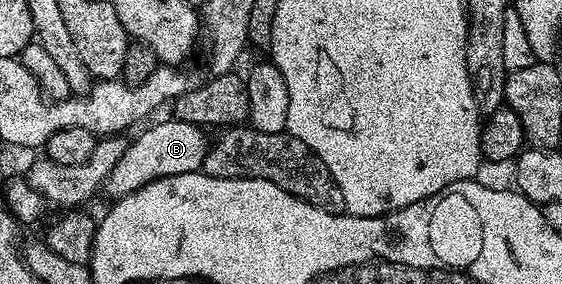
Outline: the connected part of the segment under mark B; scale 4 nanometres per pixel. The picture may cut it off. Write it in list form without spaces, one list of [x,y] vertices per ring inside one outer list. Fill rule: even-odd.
[[[170,121],[159,122],[156,126],[141,131],[135,139],[133,137],[130,139],[125,156],[121,156],[117,168],[109,172],[105,183],[106,193],[111,193],[112,199],[118,200],[129,192],[137,192],[137,188],[149,184],[155,178],[202,171],[209,145],[208,131],[202,126],[194,126],[188,122]]]

